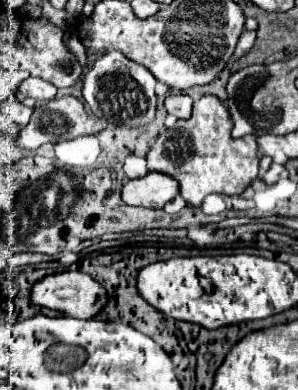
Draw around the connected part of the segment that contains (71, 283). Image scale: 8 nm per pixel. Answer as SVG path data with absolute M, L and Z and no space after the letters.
M63 271L63 273L47 275L41 281L31 285L31 295L29 297L39 307L55 309L55 311L67 313L67 315L77 317L77 319L95 317L101 311L101 307L105 305L105 301L107 301L105 289L97 281L93 281L89 275L85 275L81 271Z

